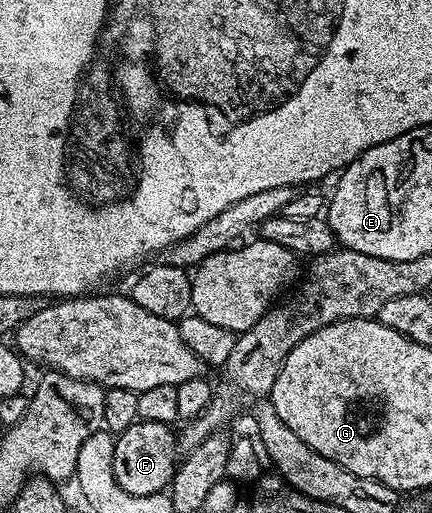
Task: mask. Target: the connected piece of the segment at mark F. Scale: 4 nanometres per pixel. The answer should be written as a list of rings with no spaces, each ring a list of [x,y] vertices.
[[[137,420],[134,424],[130,424],[130,428],[123,430],[115,439],[114,474],[118,485],[121,485],[130,495],[150,497],[153,494],[159,494],[169,489],[172,478],[176,475],[178,465],[178,454],[176,458],[176,442],[178,446],[178,438],[177,435],[176,438],[172,435],[172,429],[173,427],[166,423]]]

